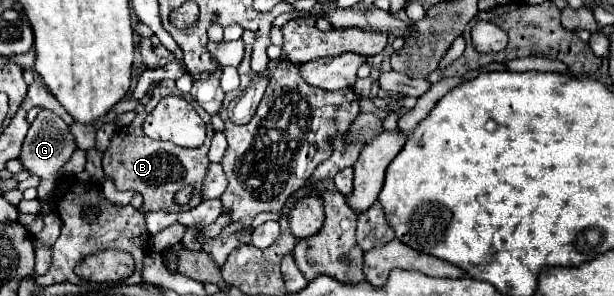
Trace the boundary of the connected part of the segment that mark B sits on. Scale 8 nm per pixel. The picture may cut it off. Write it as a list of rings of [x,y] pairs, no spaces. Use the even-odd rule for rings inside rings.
[[[191,100],[190,103],[208,126],[206,142],[200,148],[182,148],[182,146],[174,146],[170,142],[152,142],[150,138],[146,138],[146,134],[142,134],[142,122],[146,116],[140,116],[138,124],[128,124],[128,126],[120,128],[112,136],[110,148],[104,152],[106,174],[112,176],[116,188],[134,190],[144,196],[144,204],[140,210],[142,214],[146,214],[146,212],[182,212],[182,210],[196,208],[202,202],[202,182],[204,182],[206,168],[210,166],[208,148],[210,148],[210,138],[214,136],[214,128],[210,122],[210,116],[206,114],[205,110],[194,100]],[[186,184],[192,184],[196,188],[194,198],[188,206],[178,206],[178,204],[174,204],[174,194],[180,188],[184,188]]]

